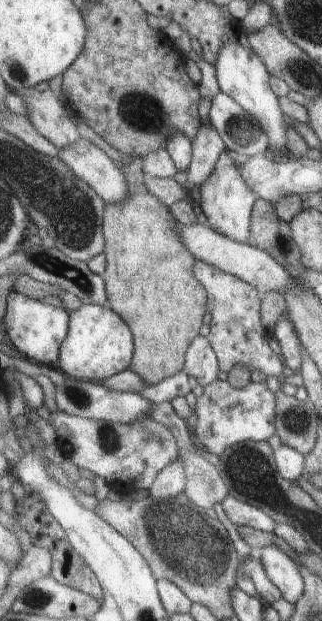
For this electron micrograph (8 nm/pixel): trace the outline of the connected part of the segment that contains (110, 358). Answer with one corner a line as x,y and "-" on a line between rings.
83,305
81,310
72,312
72,315
70,335
61,348
60,371
68,377
102,383
133,368
136,357
135,334
121,314
106,306

